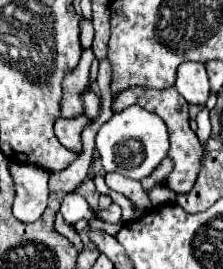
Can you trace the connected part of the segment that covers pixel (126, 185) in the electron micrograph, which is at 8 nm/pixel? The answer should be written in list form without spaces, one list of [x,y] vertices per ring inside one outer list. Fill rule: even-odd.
[[[105,173],[105,183],[107,183],[109,189],[125,195],[133,203],[133,207],[135,207],[135,219],[143,217],[147,213],[147,209],[153,207],[139,181],[127,179],[127,177],[119,175],[119,173]]]

